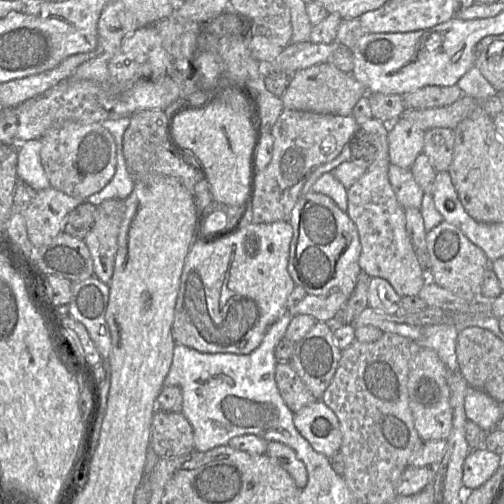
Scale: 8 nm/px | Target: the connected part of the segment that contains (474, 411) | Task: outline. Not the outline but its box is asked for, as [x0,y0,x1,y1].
[464,386,503,434]

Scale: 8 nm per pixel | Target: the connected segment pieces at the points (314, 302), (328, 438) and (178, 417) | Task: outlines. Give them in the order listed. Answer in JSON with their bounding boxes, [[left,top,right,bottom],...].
[[288,292,349,322],[293,399,342,459],[151,406,195,459]]

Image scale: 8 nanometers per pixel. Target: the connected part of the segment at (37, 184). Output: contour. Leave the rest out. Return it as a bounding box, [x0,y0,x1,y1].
[17,139,50,192]

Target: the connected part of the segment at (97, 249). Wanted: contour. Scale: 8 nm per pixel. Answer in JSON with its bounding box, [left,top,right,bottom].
[84,199,125,285]

